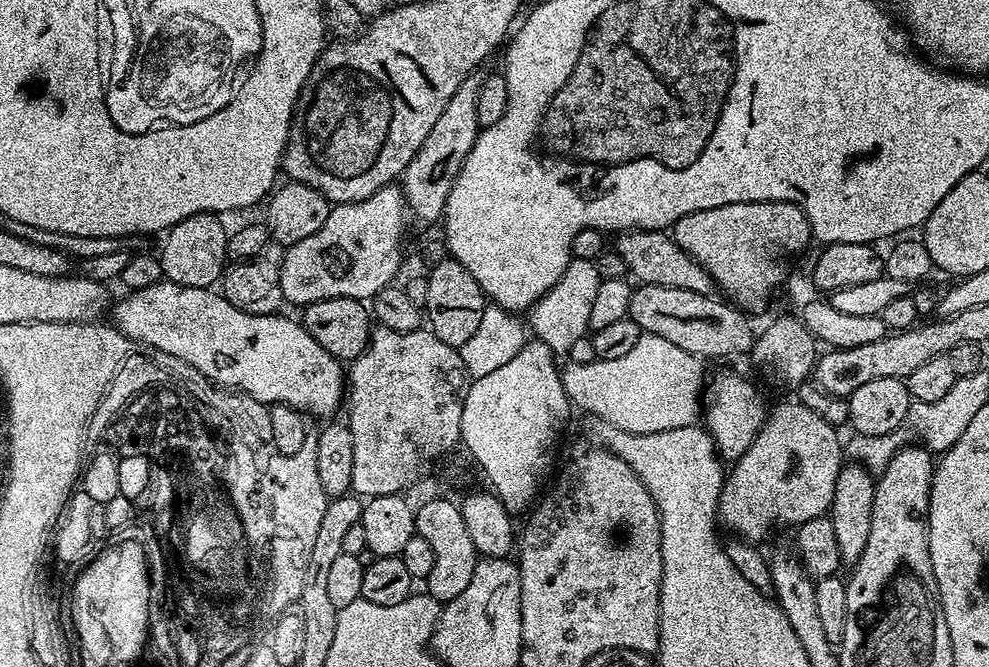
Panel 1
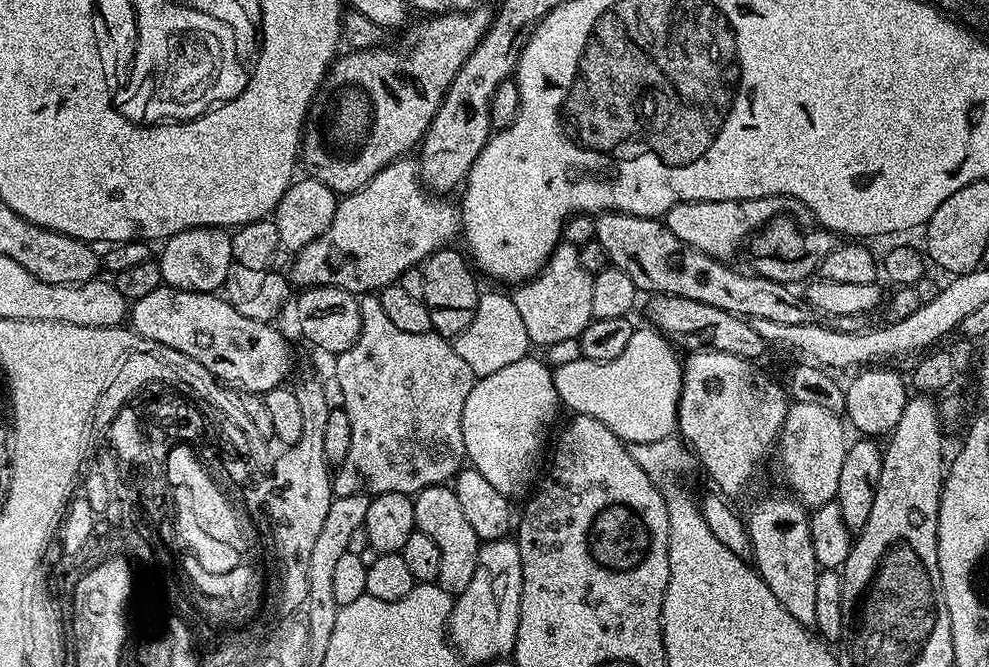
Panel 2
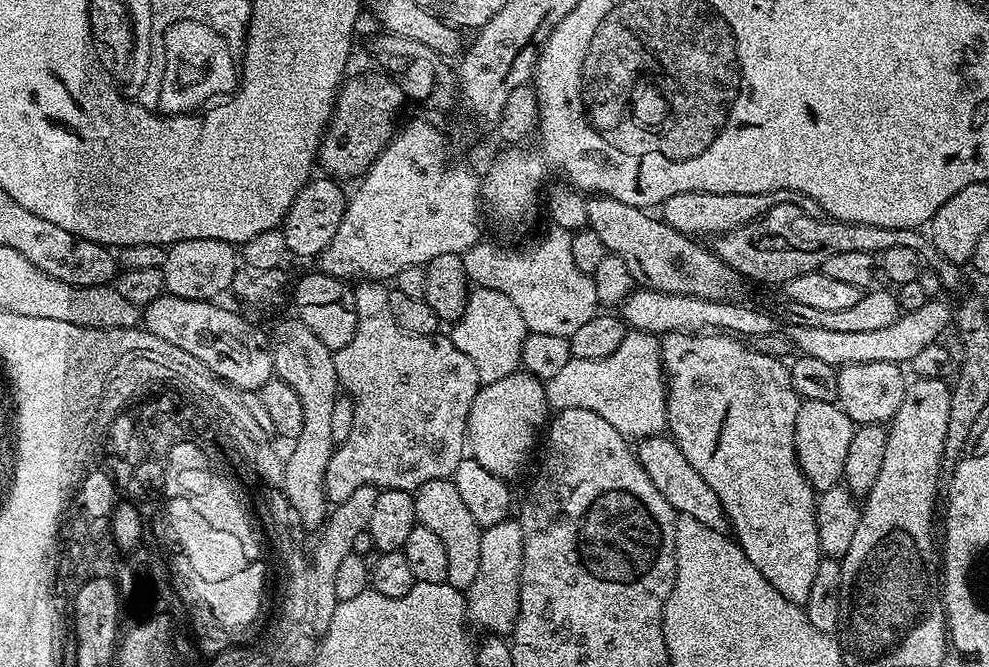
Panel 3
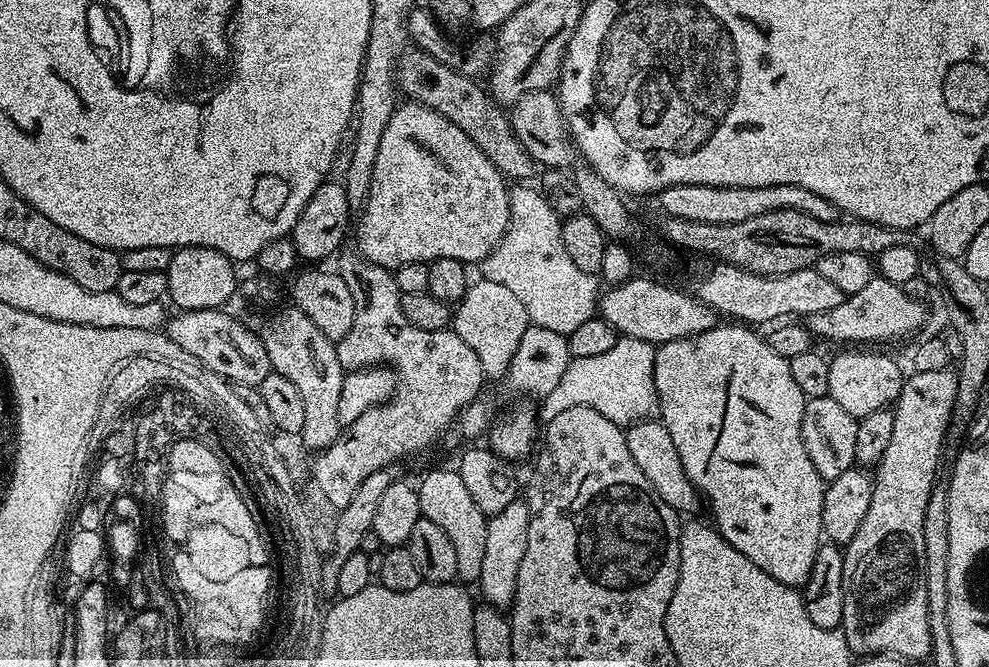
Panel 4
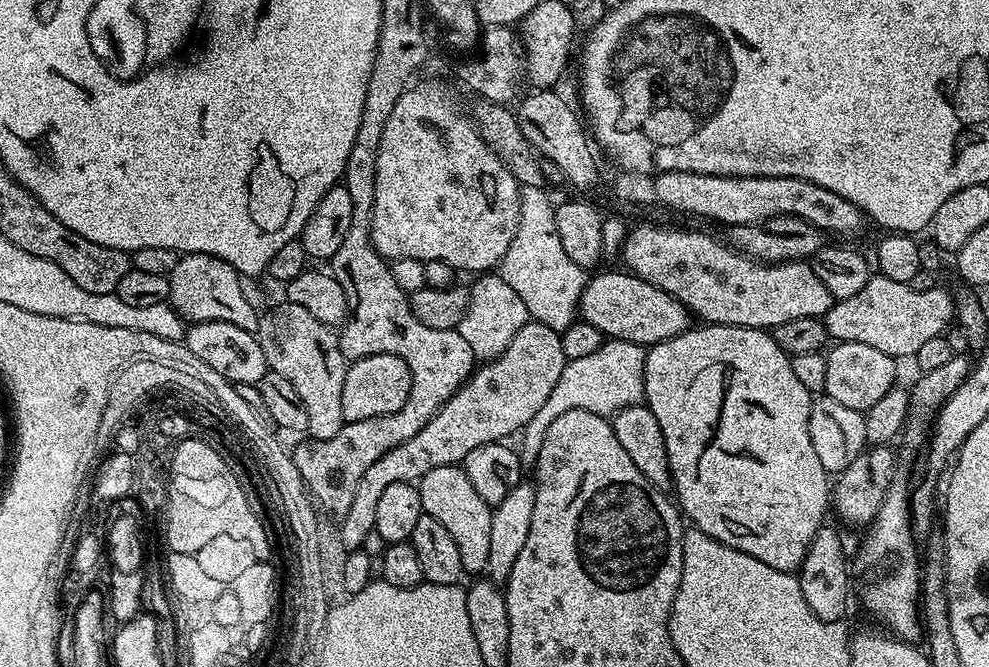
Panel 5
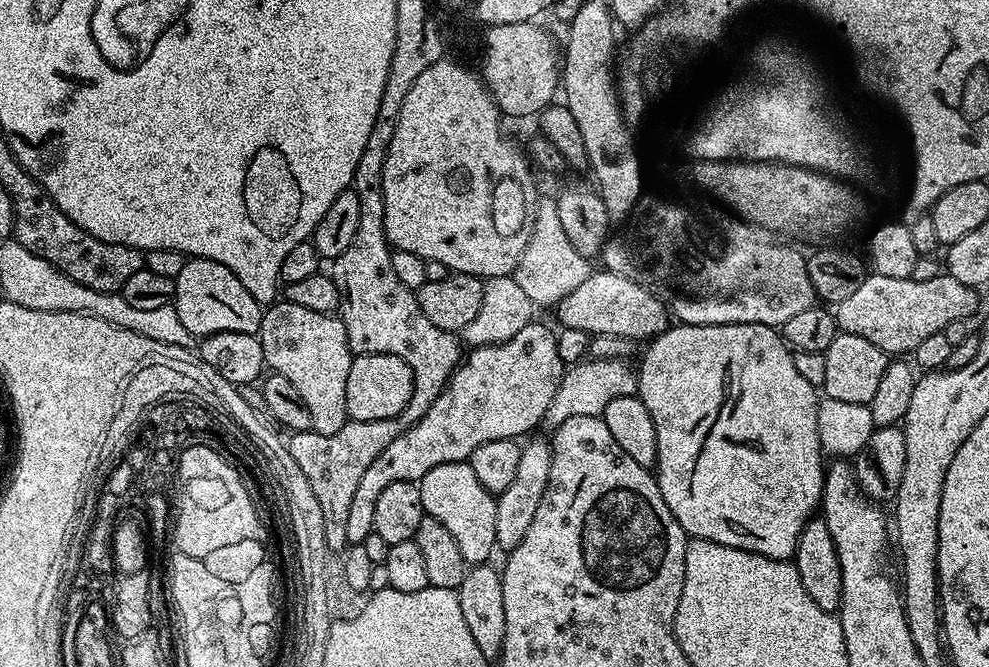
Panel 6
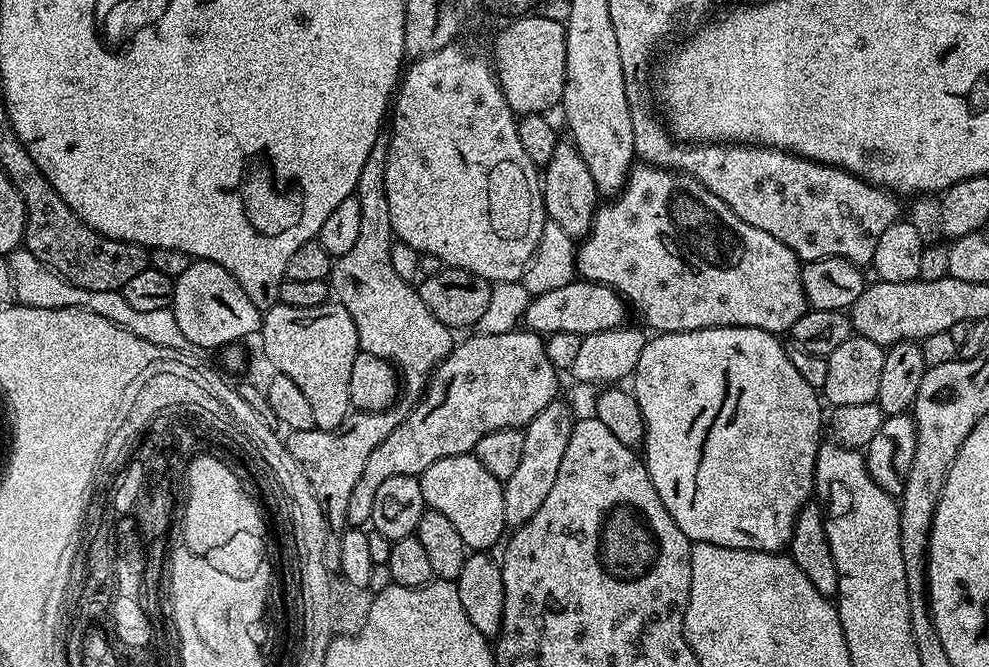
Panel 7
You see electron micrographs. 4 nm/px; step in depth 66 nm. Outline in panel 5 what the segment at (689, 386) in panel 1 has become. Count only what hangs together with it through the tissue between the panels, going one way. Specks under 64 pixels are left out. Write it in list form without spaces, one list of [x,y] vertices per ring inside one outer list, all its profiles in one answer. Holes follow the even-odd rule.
[[[609,339],[587,358],[574,358],[567,361],[562,370],[562,378],[558,378],[554,390],[550,390],[550,398],[546,398],[542,410],[538,410],[538,414],[534,414],[534,418],[530,418],[528,425],[522,429],[520,444],[518,443],[521,457],[537,456],[546,430],[550,430],[550,422],[566,414],[566,410],[581,408],[608,418],[618,410],[641,403],[644,399],[645,355],[646,348],[643,344]]]

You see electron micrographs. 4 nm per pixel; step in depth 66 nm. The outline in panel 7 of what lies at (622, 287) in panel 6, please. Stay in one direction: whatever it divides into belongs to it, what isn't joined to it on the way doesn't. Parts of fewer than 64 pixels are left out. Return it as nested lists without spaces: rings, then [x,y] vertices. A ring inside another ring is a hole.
[[[575,279],[558,290],[537,292],[531,297],[523,314],[522,324],[529,332],[539,332],[547,338],[555,332],[569,332],[580,337],[597,334],[598,331],[621,327],[625,323],[626,301],[609,284],[595,284],[593,280]]]

